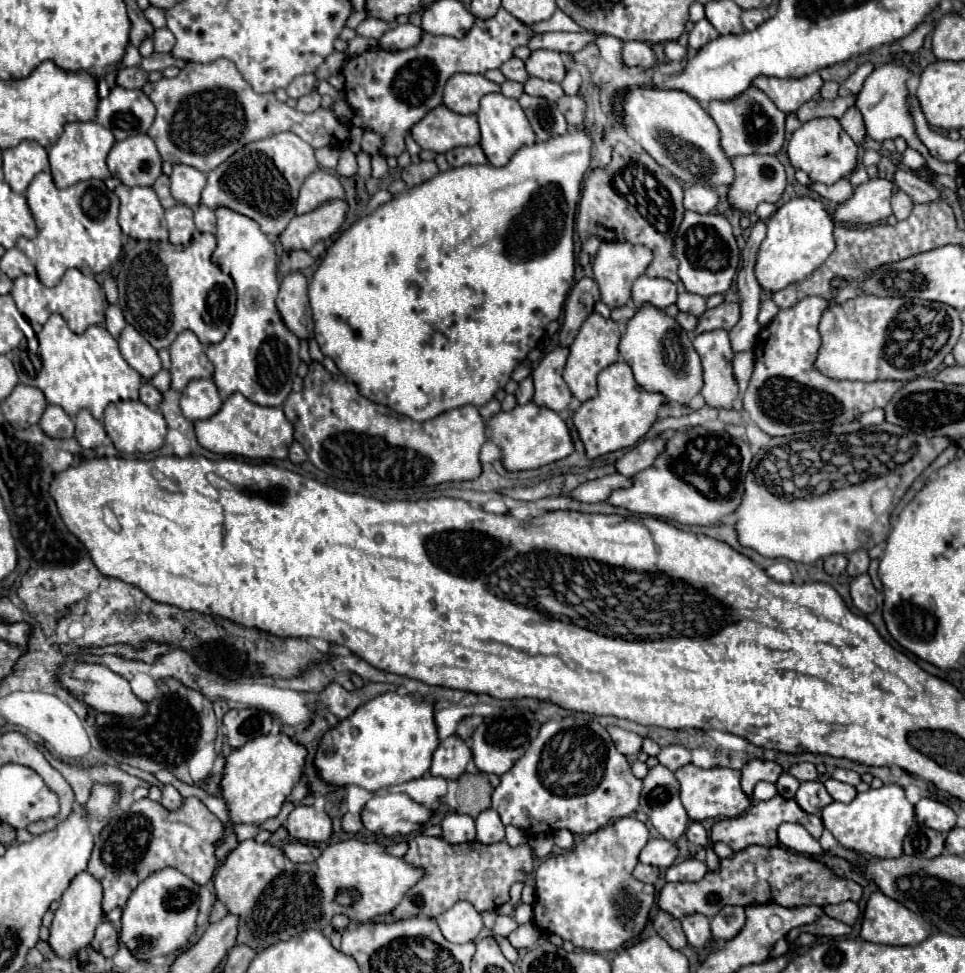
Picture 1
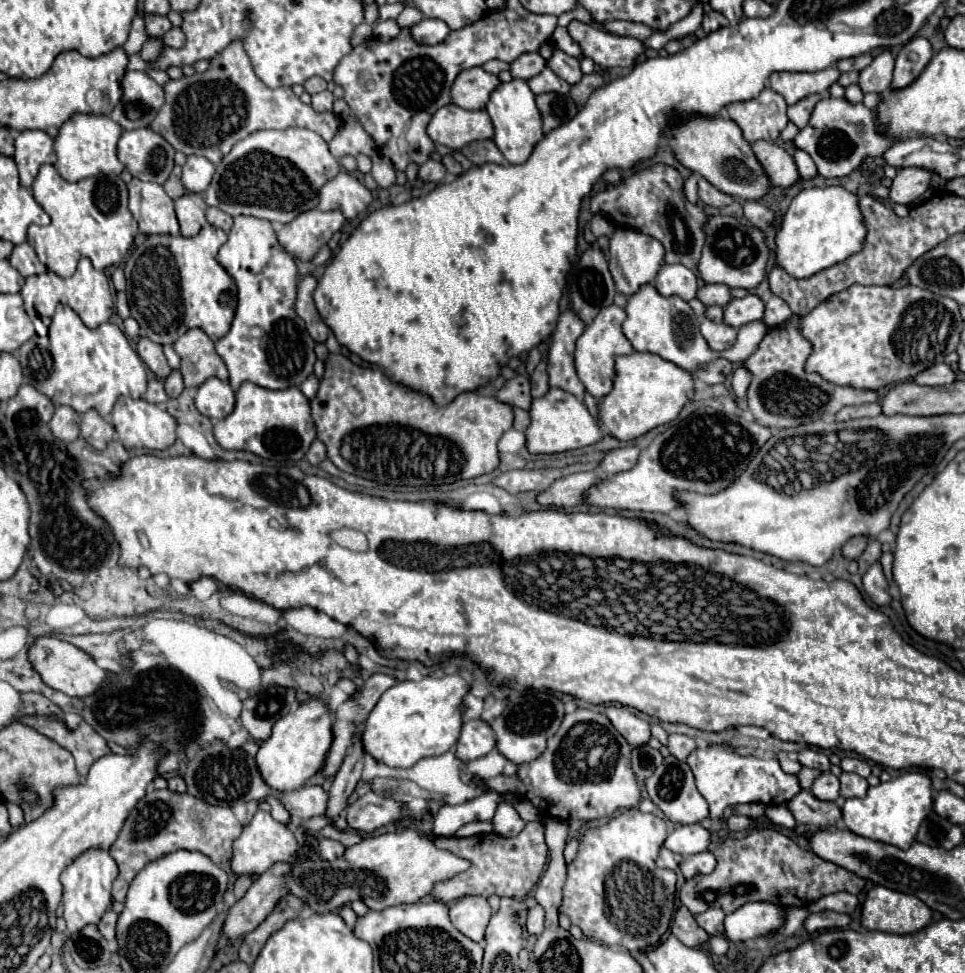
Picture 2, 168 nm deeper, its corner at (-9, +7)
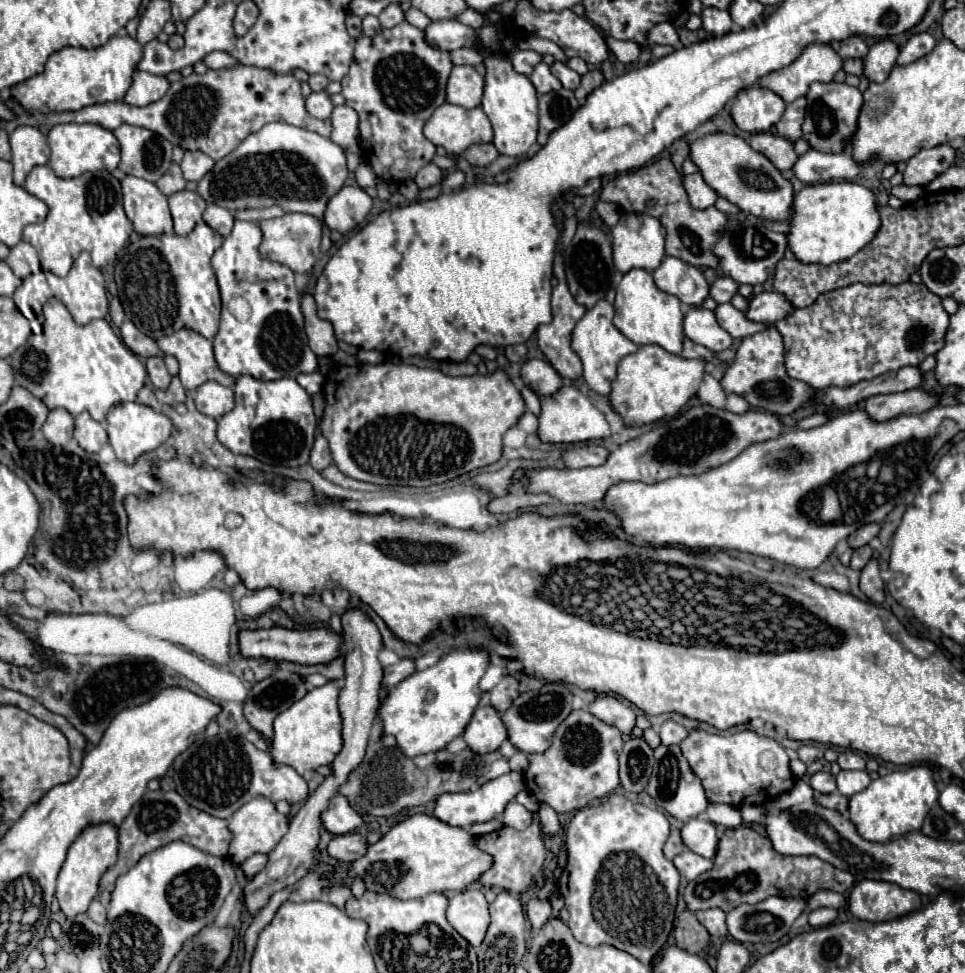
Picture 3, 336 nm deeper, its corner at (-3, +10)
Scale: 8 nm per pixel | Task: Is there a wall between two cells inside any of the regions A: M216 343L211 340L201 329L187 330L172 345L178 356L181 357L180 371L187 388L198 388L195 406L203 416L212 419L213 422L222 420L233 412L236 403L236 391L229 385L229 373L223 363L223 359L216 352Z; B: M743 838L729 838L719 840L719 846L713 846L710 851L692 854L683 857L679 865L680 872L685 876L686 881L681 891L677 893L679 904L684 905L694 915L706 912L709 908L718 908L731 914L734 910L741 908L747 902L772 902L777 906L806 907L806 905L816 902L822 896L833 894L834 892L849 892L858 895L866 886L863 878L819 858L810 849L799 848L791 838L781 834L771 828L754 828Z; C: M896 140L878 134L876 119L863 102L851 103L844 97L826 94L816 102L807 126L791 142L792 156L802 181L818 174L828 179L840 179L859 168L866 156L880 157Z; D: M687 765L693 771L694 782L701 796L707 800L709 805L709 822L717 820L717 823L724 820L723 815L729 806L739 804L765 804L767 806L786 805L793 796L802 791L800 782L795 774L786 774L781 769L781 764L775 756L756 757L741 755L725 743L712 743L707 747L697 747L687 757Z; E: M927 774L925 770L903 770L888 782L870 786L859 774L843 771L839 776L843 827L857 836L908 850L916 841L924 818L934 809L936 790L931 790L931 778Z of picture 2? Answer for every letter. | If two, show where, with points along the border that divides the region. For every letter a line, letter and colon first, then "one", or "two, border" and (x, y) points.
A: two, border (227, 380), (213, 376), (197, 387)
B: two, border (711, 850), (715, 858), (715, 866), (712, 871), (686, 879)
C: two, border (793, 147), (799, 147), (812, 159), (818, 173)
D: one
E: two, border (870, 786), (863, 797), (849, 797), (842, 802)

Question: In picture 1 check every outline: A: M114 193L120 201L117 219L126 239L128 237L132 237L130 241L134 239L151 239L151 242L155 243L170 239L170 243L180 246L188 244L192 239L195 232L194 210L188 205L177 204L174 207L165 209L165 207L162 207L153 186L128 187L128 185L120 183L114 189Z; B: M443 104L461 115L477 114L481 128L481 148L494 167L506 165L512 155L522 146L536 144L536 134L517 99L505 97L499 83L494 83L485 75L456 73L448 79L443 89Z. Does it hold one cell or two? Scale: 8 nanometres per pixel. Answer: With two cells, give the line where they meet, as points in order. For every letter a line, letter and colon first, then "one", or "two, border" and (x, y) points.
A: two, border (165, 209), (164, 223), (169, 238)
B: two, border (500, 92), (484, 94), (478, 101), (477, 113)

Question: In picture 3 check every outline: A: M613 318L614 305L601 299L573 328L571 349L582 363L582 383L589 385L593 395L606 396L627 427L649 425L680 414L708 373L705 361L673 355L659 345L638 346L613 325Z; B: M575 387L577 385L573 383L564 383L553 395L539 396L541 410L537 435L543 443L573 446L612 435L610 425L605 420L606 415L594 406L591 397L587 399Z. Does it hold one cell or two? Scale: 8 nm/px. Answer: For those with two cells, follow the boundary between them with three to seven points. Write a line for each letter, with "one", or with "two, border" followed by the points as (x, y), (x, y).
A: two, border (639, 346), (618, 361), (616, 375), (610, 382), (610, 393), (607, 397)
B: one

